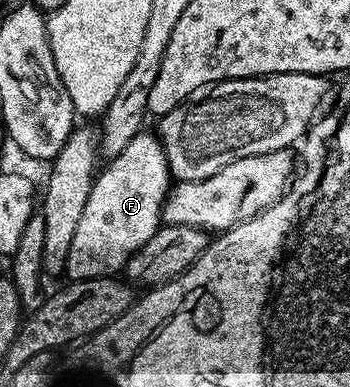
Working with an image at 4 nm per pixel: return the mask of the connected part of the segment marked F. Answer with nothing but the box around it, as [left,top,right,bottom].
[66,133,173,281]

